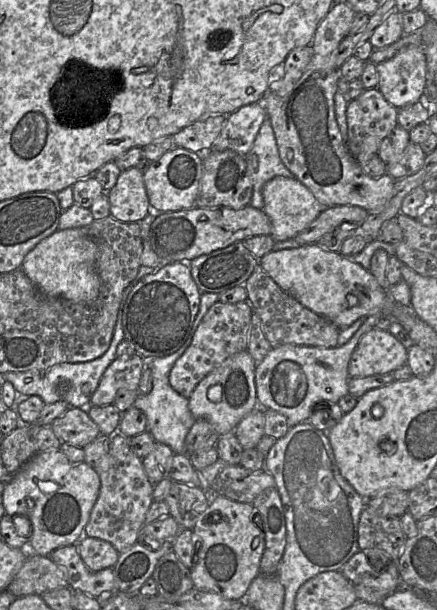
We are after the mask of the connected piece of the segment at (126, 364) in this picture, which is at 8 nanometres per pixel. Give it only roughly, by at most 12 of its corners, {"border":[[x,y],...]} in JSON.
{"border":[[117,357],[90,405],[113,404],[120,389],[138,389],[145,360]]}

